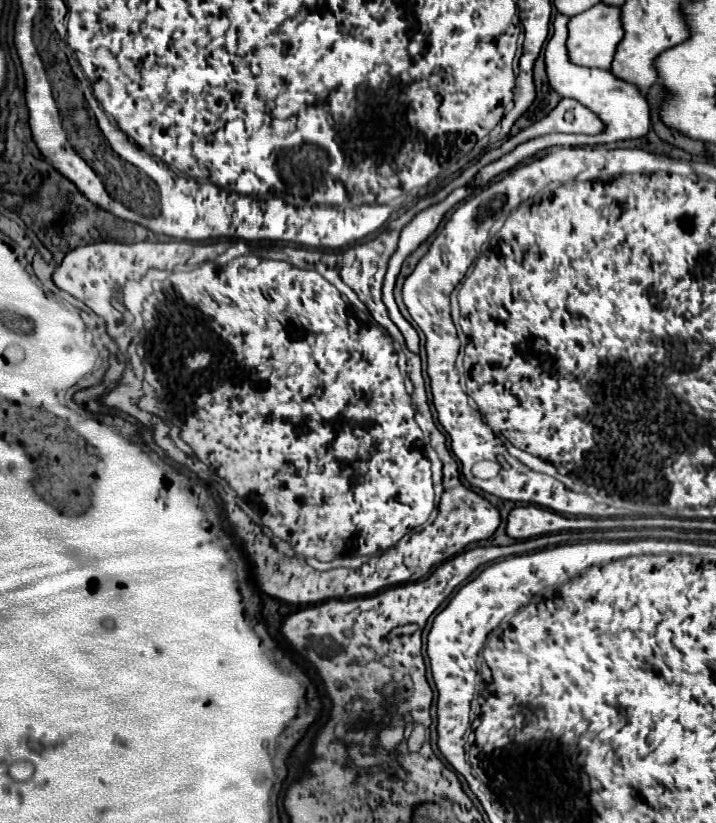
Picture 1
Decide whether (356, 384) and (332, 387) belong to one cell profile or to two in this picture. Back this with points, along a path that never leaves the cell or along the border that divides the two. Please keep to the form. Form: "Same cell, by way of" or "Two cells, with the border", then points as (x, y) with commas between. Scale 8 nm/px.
Same cell, by way of (357, 383), (355, 376), (340, 383)

